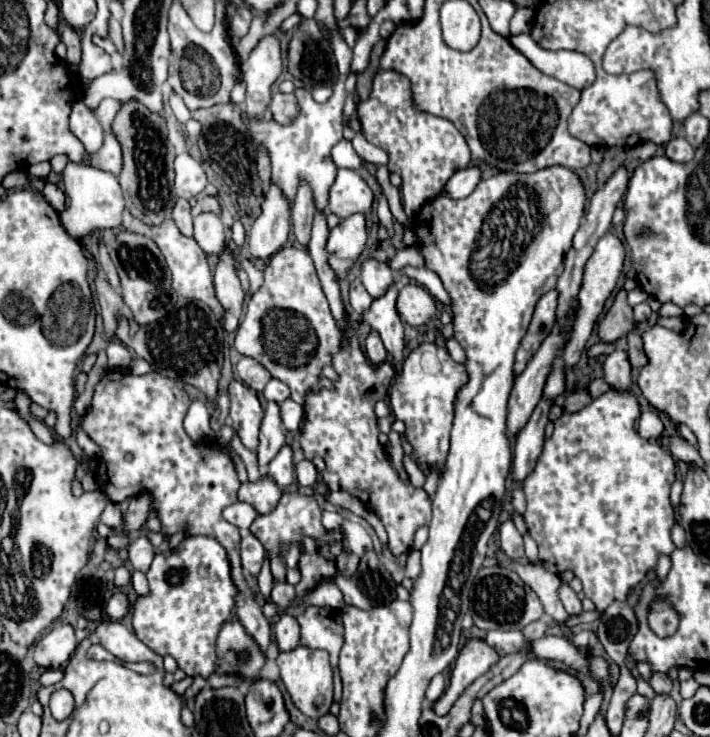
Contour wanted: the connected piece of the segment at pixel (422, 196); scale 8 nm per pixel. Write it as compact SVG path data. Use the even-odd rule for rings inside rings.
M380 68L376 72L372 92L368 100L358 102L356 114L366 140L388 154L388 170L402 176L400 192L404 210L410 218L422 208L424 202L444 188L454 170L466 168L470 164L470 148L464 136L450 120L416 110L410 80L394 70Z

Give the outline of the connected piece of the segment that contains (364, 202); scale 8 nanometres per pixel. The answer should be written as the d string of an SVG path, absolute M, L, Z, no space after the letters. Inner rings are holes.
M338 170L338 176L330 188L328 210L338 218L348 218L352 214L370 212L374 202L372 190L356 174L356 170Z

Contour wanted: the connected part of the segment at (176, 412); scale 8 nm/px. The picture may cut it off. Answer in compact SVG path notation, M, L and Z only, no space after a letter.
M106 370L94 388L94 398L82 418L82 430L100 446L102 460L98 464L100 488L112 502L120 502L120 490L132 488L124 498L136 496L138 490L152 498L152 510L162 524L162 534L184 532L184 536L208 534L216 538L228 552L232 566L232 582L238 588L234 612L248 634L258 642L262 652L270 646L270 622L254 600L240 566L240 532L222 518L222 510L236 502L240 488L232 458L216 444L196 444L184 432L182 420L188 412L190 398L186 390L172 378L148 372L134 376L130 372Z

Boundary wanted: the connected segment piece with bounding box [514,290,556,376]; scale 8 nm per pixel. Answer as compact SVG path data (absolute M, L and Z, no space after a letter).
M550 290L548 294L544 294L536 308L534 308L534 316L532 322L528 326L526 336L520 342L520 348L516 352L516 362L514 362L514 374L518 376L526 364L530 362L530 358L534 356L534 352L540 348L542 340L552 332L556 320L556 290Z

